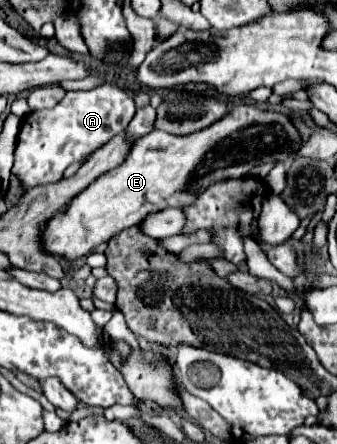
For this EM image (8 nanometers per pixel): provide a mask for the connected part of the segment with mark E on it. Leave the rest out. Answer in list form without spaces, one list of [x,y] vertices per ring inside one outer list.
[[[240,104],[230,110],[224,118],[210,124],[204,130],[198,130],[194,134],[186,136],[174,136],[168,132],[150,132],[142,136],[134,150],[130,150],[126,162],[92,182],[84,192],[80,192],[70,204],[68,210],[58,214],[50,220],[50,224],[44,226],[42,240],[44,250],[48,250],[52,256],[64,256],[68,260],[76,260],[90,250],[98,248],[100,244],[108,242],[114,234],[136,226],[138,218],[144,218],[146,214],[152,214],[154,210],[164,210],[168,206],[182,208],[188,202],[192,202],[202,190],[206,190],[210,184],[226,180],[226,178],[244,178],[248,172],[264,162],[282,162],[292,152],[296,152],[302,146],[302,136],[292,124],[292,118],[288,112],[274,112],[266,108],[258,108],[254,104]]]

